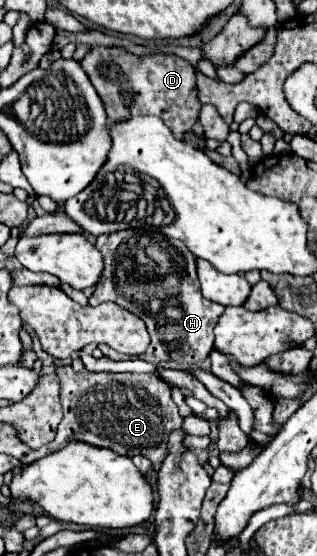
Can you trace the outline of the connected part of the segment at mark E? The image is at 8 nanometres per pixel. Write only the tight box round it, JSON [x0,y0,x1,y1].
[47,366,183,462]

